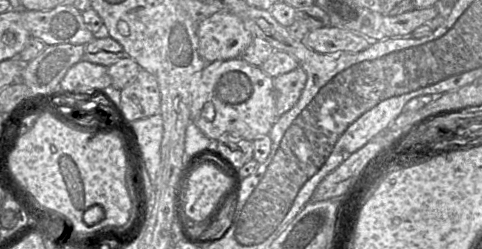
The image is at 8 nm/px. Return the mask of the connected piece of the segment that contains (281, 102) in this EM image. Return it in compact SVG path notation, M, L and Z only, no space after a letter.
M301 67L273 78L273 95L278 117L298 102L306 81L307 74Z

